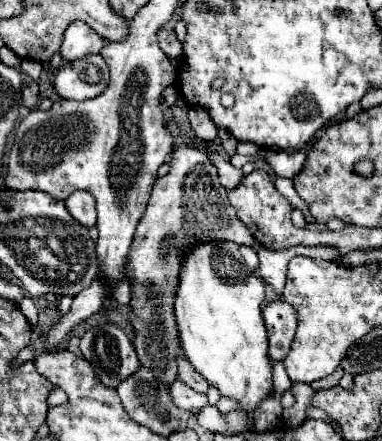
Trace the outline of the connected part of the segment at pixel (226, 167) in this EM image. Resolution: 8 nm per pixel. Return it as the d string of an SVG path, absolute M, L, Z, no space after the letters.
M209 152L209 158L211 158L211 164L217 168L219 172L219 180L221 180L221 186L225 190L235 190L239 186L239 182L243 180L243 172L239 168L235 168L231 162L227 162L223 158L223 154L219 152Z

